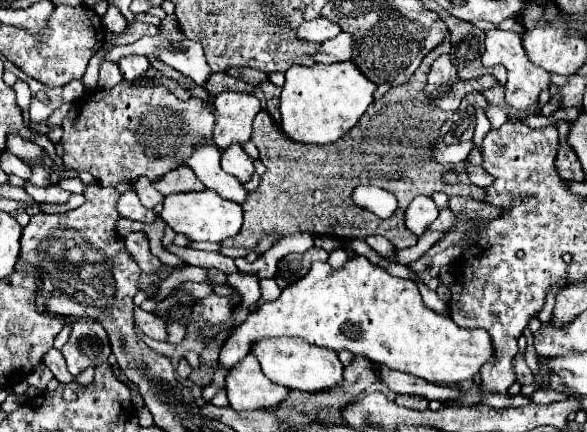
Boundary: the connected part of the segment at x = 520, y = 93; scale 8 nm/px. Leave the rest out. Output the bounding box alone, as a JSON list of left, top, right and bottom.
[482,30,550,110]

